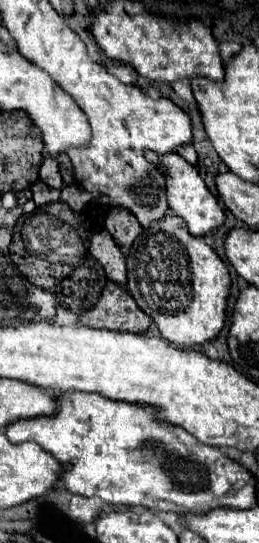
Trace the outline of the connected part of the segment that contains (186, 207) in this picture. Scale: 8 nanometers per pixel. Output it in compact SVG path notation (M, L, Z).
M145 152L145 158L155 164L155 168L163 168L163 178L165 178L165 188L167 188L167 204L173 210L173 214L177 214L179 218L183 218L189 226L189 232L193 236L203 236L205 232L221 226L225 222L225 214L223 208L219 206L217 198L207 190L205 182L201 180L199 172L195 170L195 166L191 166L185 158L181 158L175 152L169 154L155 154L155 152Z

